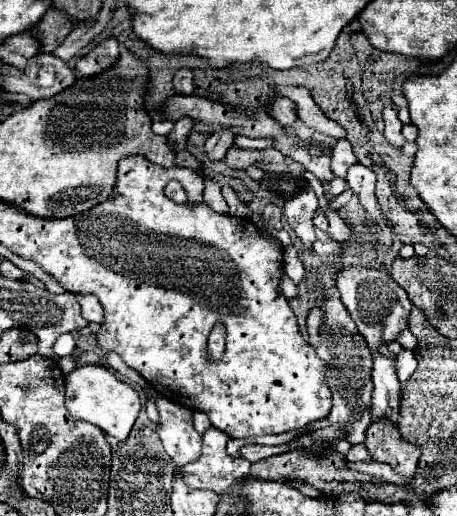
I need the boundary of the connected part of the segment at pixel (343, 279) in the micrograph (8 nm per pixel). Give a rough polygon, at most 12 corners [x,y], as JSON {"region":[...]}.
{"region":[[387,271],[337,277],[373,355],[409,327],[413,305]]}

